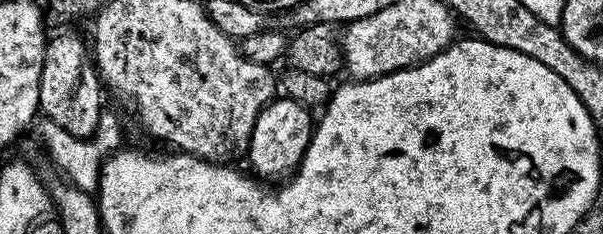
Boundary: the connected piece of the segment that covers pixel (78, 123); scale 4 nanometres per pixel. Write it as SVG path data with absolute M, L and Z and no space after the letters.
M75 34L52 35L48 39L38 88L40 113L45 114L55 128L65 130L68 137L77 140L90 139L95 135L103 113L103 84L88 52L88 45L86 48Z

